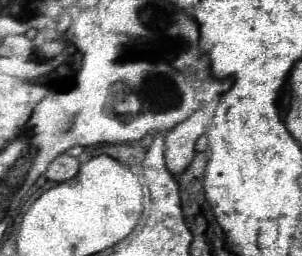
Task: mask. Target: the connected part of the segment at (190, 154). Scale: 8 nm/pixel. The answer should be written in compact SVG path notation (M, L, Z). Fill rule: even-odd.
M200 108L196 110L188 120L176 124L176 128L170 128L166 132L166 168L172 174L182 174L188 164L192 162L196 150L194 144L198 140L198 136L204 134L204 128L208 124L210 118L210 110L208 108Z

